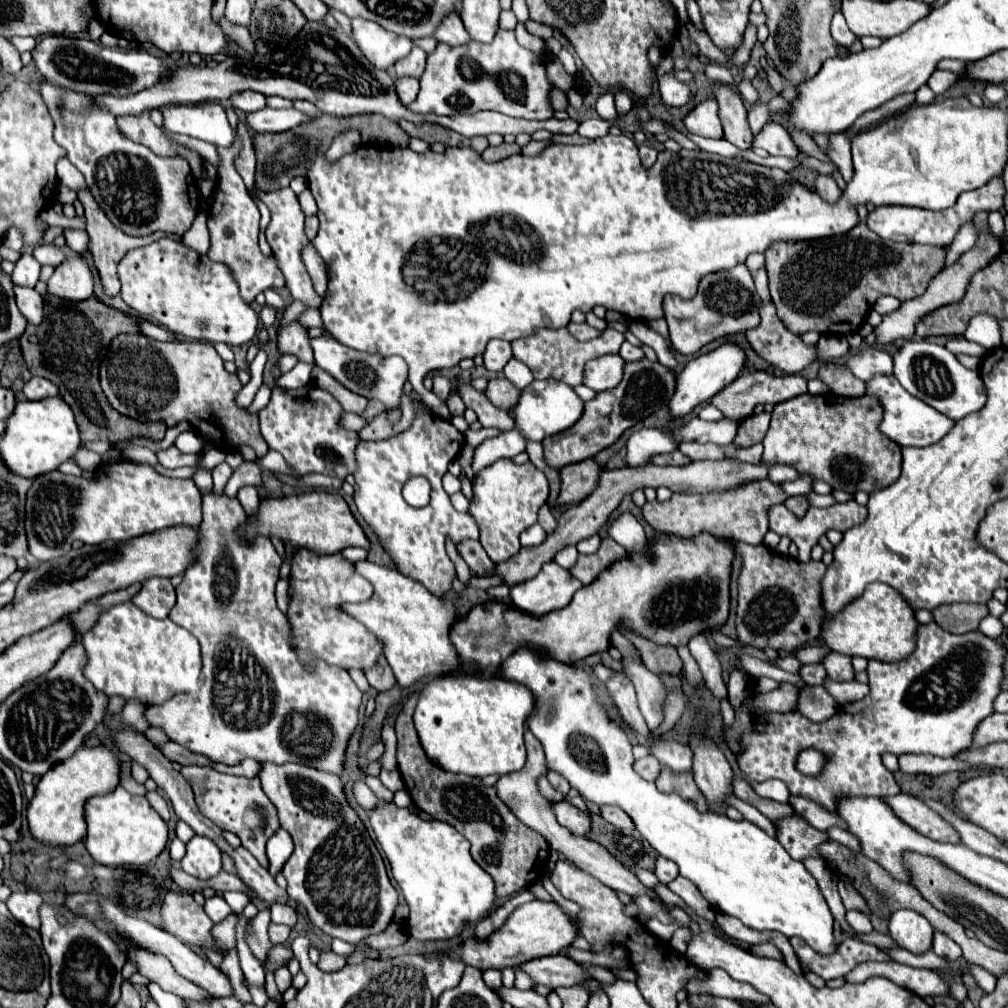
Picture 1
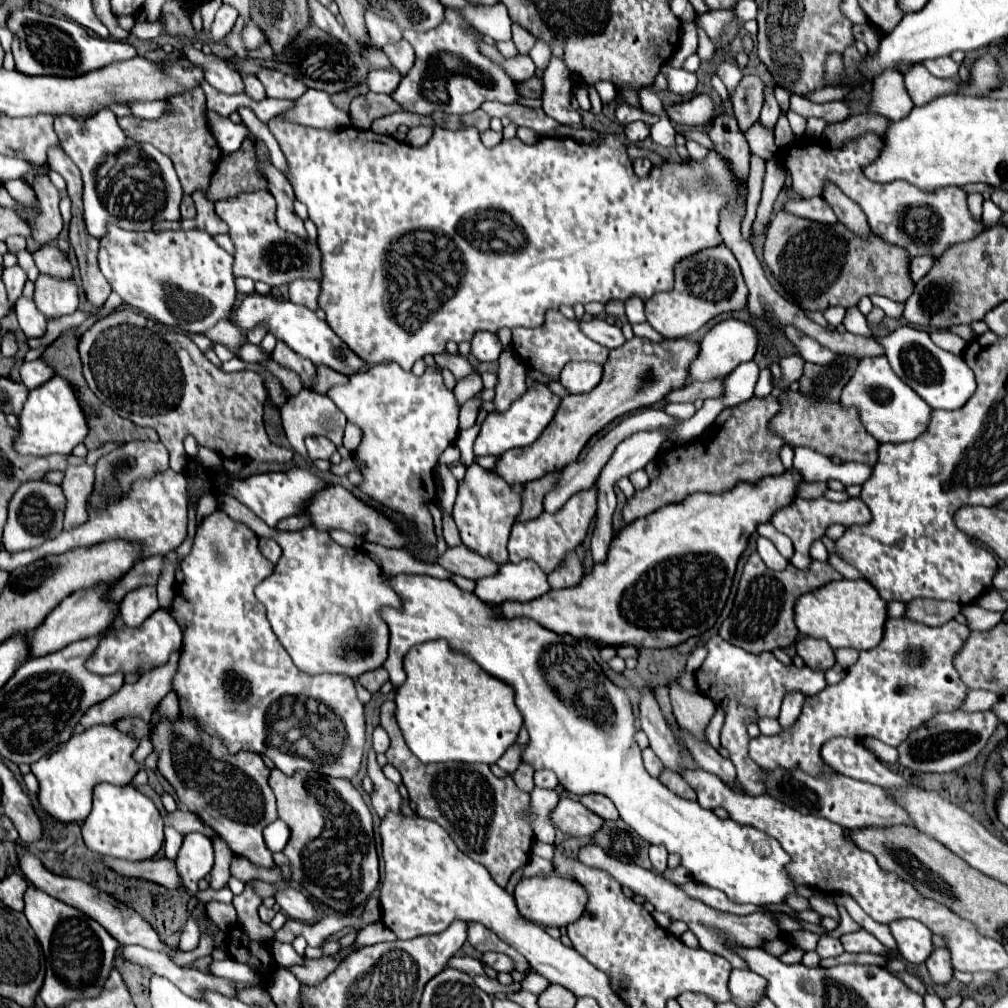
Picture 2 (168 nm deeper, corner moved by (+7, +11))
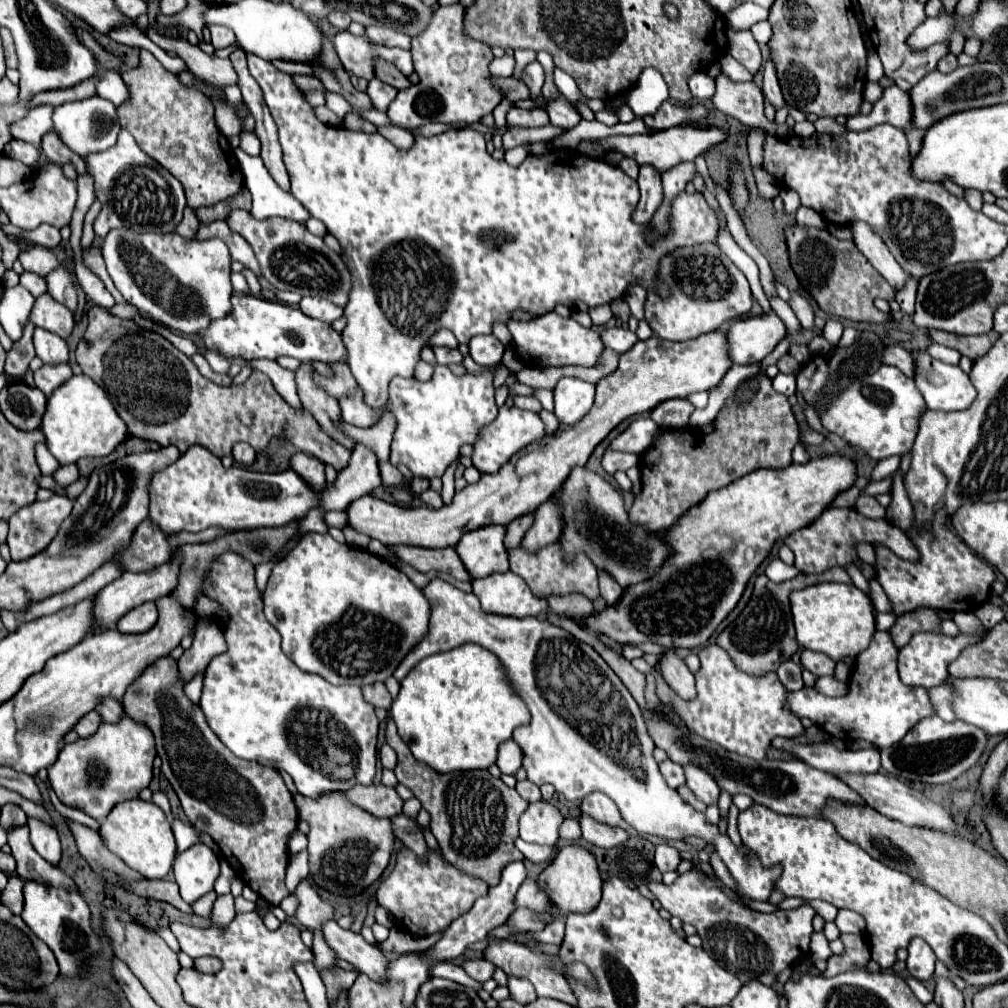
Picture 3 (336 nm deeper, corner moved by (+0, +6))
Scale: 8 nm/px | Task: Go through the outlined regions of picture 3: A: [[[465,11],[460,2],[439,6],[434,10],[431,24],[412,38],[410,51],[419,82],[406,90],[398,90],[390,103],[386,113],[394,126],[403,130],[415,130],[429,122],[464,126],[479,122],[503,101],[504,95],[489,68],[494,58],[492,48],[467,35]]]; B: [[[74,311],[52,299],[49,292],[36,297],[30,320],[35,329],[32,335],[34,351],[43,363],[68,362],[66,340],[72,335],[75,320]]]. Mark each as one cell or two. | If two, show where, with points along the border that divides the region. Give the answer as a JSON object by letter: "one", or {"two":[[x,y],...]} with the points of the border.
{"A":"one","B":{"two":[[35,328],[40,326],[43,329],[58,334],[65,340]]}}

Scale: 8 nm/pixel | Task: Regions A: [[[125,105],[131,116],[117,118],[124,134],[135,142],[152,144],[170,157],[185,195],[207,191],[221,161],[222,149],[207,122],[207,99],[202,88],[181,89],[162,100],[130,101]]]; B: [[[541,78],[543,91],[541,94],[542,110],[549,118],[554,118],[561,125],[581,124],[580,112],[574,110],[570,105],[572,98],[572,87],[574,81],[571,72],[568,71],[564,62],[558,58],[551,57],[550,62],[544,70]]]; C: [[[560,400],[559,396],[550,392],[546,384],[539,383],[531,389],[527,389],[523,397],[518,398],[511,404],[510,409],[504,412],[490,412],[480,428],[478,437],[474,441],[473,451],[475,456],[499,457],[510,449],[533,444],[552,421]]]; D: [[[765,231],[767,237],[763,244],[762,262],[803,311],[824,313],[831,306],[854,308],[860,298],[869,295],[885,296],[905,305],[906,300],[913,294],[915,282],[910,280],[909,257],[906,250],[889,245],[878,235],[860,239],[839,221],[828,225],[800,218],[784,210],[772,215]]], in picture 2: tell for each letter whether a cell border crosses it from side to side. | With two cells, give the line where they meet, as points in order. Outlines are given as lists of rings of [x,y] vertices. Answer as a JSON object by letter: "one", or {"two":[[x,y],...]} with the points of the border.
{"A":{"two":[[165,99],[166,110],[156,119],[131,115]]},"B":"one","C":"one","D":"one"}

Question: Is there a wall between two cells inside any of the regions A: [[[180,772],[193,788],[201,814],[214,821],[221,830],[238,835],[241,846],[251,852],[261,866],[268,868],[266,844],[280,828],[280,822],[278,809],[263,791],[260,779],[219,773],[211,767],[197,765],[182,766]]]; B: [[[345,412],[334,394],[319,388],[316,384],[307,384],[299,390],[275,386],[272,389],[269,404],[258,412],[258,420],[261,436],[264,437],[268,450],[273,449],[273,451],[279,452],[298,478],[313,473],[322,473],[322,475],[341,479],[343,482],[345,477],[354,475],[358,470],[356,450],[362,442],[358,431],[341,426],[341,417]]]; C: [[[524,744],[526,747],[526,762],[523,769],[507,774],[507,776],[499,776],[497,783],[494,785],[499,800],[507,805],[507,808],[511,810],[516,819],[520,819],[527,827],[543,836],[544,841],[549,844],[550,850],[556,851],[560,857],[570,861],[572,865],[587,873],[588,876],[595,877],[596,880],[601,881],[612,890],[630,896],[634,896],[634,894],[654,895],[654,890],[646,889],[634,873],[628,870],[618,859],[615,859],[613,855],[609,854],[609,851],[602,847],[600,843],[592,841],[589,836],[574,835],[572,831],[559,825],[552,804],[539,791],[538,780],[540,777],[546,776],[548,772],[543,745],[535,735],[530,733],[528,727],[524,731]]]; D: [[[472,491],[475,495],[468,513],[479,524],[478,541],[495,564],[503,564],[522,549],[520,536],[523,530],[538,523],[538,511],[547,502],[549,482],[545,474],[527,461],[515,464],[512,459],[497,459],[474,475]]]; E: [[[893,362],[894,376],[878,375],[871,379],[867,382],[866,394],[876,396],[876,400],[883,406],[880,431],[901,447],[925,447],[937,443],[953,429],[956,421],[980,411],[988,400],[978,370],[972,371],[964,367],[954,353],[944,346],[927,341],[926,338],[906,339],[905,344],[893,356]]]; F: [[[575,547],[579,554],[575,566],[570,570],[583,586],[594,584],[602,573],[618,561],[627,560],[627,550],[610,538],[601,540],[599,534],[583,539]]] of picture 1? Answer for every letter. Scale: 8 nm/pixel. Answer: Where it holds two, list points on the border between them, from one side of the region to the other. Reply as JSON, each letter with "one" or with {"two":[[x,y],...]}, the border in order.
{"A":"one","B":"one","C":"one","D":"one","E":{"two":[[893,376],[912,396],[923,400],[955,421]]},"F":{"two":[[602,540],[592,553],[579,553]]}}

